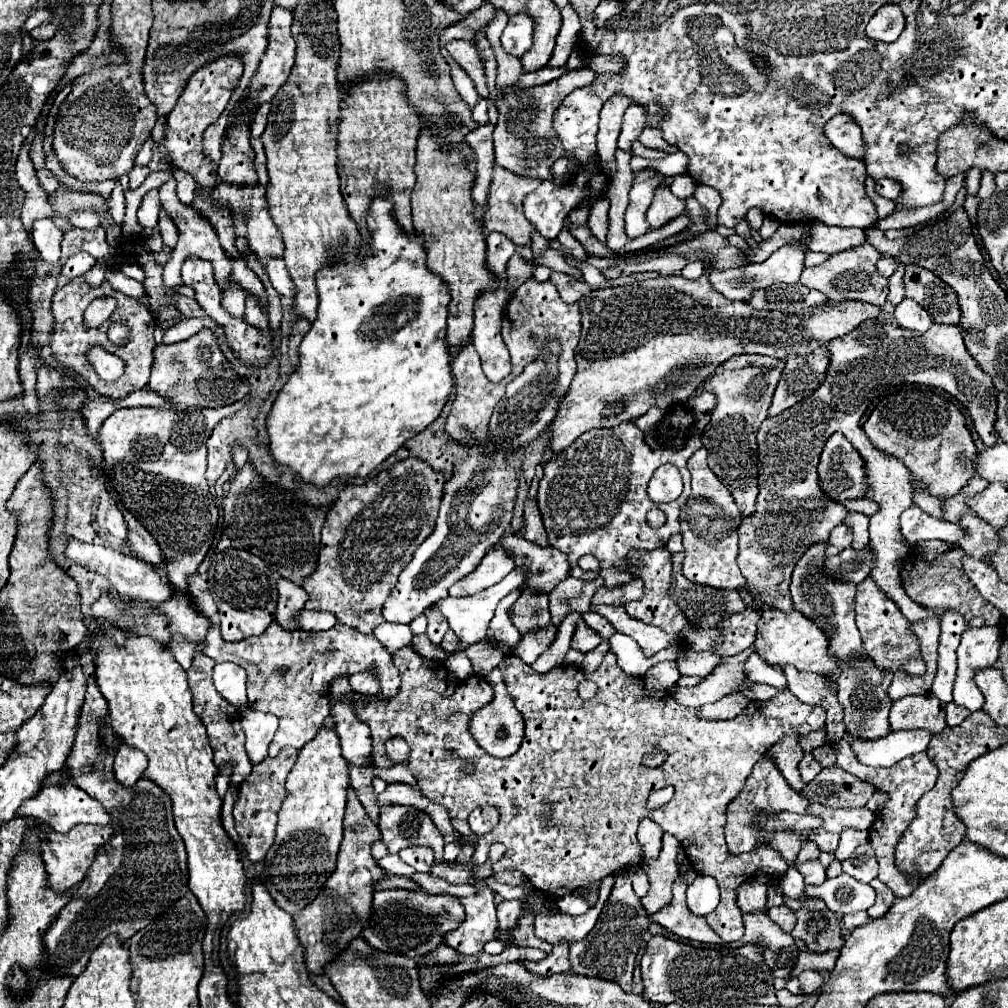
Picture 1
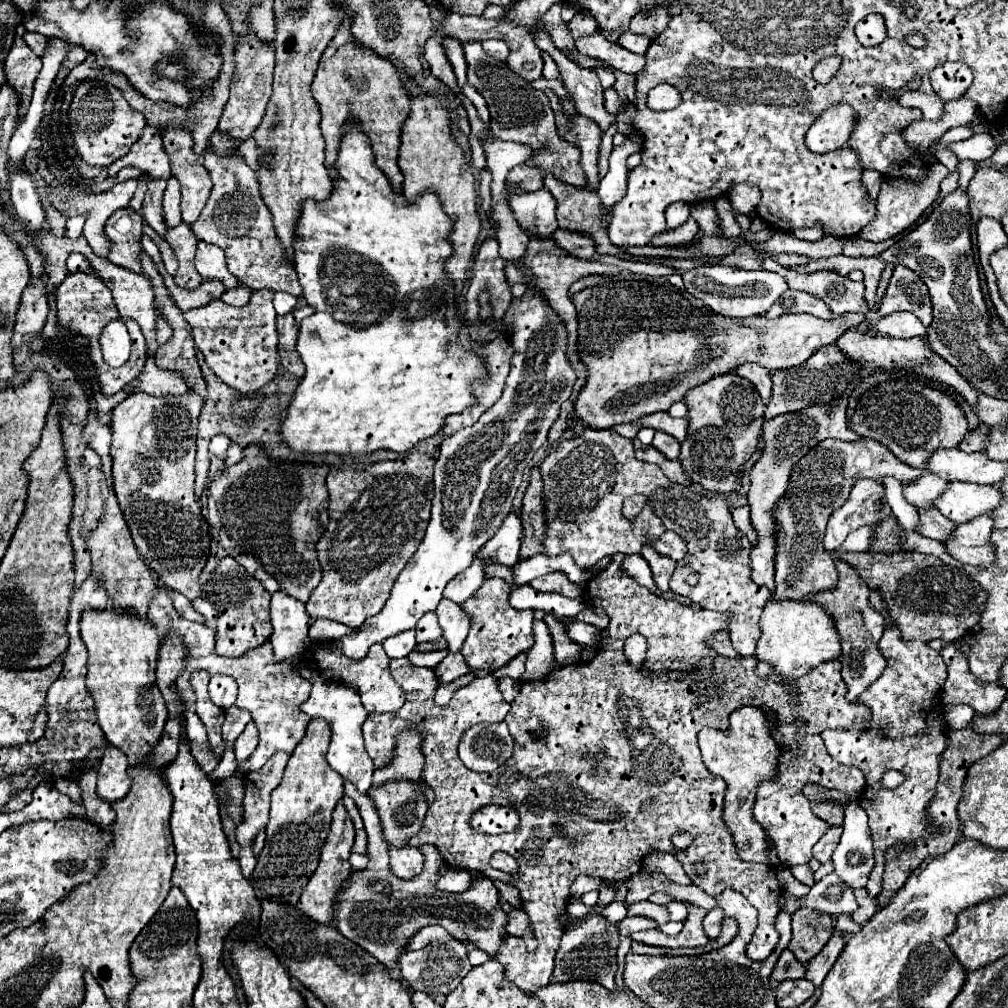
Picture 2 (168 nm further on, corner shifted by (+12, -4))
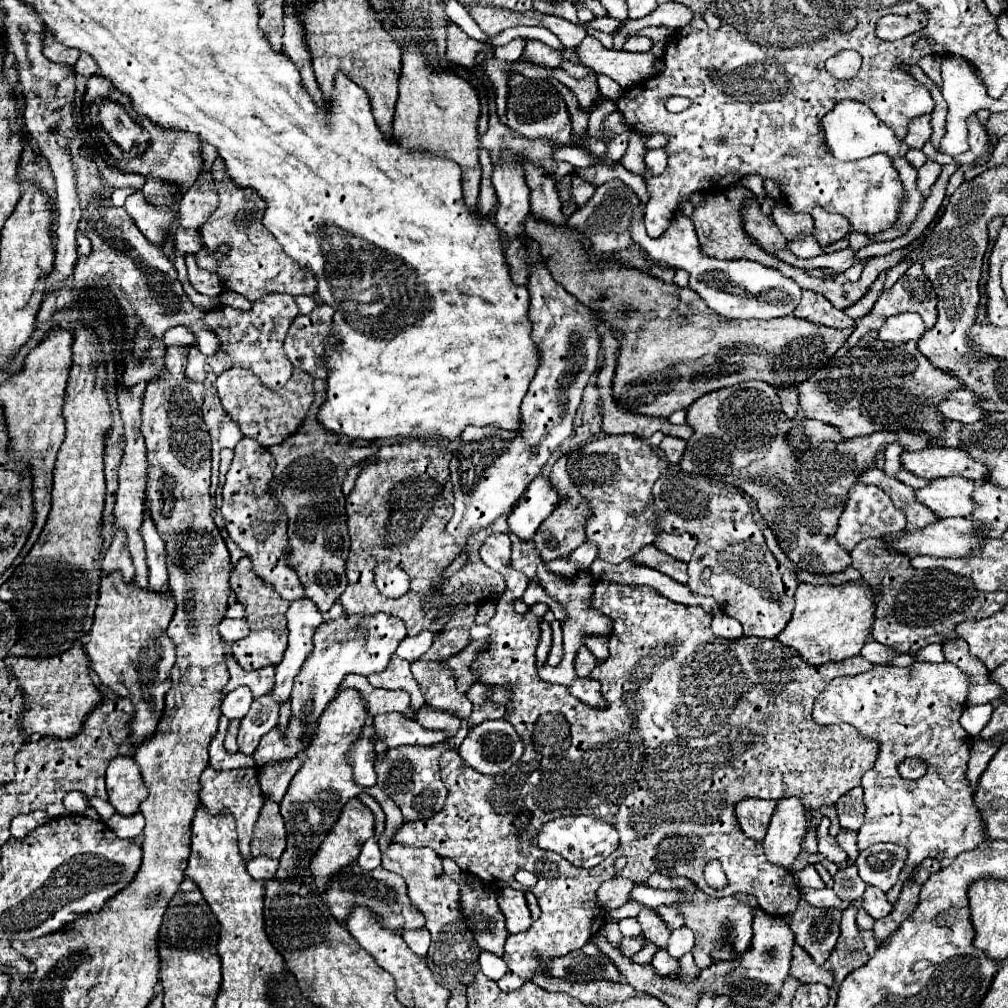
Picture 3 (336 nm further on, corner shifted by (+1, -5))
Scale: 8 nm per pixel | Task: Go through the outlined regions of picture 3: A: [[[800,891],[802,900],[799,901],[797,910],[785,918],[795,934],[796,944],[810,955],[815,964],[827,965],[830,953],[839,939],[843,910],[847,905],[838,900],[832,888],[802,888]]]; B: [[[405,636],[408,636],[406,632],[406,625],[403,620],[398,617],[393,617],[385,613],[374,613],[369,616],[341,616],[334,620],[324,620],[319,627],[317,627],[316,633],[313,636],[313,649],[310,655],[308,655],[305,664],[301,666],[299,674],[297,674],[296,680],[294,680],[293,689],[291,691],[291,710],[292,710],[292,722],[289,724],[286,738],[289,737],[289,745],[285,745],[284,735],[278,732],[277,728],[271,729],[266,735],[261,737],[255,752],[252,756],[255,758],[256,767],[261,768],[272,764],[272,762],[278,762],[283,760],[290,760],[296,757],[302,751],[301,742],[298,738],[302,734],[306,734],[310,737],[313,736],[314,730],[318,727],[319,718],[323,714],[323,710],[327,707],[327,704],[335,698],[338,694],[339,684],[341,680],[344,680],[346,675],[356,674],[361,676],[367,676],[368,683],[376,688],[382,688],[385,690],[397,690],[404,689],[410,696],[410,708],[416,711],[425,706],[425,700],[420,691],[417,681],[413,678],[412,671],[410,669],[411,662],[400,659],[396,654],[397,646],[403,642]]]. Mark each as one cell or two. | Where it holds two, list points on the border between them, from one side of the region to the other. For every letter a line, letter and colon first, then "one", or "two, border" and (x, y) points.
A: two, border (802, 900), (806, 900), (815, 906), (835, 907), (842, 910)
B: two, border (395, 654), (389, 658), (386, 667), (367, 676)

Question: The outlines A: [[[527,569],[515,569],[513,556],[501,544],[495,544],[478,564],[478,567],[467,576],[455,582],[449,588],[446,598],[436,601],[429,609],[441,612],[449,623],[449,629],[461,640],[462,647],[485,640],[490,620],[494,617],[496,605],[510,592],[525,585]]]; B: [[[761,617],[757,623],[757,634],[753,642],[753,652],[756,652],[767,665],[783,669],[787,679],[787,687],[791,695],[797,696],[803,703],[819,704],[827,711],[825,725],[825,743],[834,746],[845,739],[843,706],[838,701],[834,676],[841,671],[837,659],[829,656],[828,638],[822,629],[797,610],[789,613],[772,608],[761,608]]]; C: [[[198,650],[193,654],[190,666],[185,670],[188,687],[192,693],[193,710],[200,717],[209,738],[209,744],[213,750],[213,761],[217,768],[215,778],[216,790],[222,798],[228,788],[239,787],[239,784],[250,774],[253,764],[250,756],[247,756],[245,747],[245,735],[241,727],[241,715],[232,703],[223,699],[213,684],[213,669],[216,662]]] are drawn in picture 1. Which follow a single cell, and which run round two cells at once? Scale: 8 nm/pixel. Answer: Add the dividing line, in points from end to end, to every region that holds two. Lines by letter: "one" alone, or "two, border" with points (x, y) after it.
A: two, border (515, 569), (512, 569), (500, 581), (475, 593), (462, 596), (448, 595)
B: two, border (782, 668), (788, 664), (799, 669), (802, 668), (833, 677)
C: two, border (218, 771), (226, 763), (232, 765), (228, 782), (230, 786)

